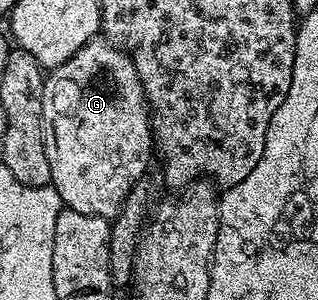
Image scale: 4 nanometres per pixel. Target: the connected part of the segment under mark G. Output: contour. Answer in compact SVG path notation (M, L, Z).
M97 36L78 48L78 52L74 52L66 64L45 77L42 116L46 160L50 160L52 177L50 185L58 192L61 203L67 209L86 216L102 216L109 220L115 218L130 188L145 177L148 161L154 158L150 111L131 54L103 36Z

